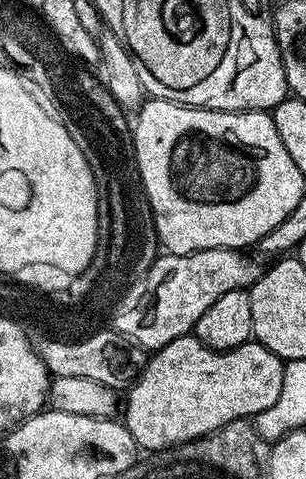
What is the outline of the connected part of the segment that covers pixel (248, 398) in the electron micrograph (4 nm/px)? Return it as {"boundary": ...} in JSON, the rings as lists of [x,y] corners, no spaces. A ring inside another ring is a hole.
{"boundary":[[[187,334],[149,357],[148,365],[127,391],[122,421],[141,451],[159,452],[179,446],[181,442],[193,442],[234,420],[252,420],[257,414],[266,412],[266,408],[278,400],[280,389],[286,384],[284,366],[285,359],[255,340],[246,341],[233,350],[211,350],[199,338]]]}

